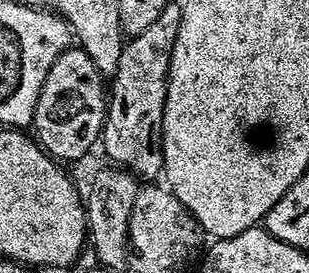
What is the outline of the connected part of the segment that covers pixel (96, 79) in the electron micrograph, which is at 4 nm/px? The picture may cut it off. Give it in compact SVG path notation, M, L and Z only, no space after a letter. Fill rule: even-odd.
M78 45L68 47L49 69L37 97L33 132L38 146L55 161L79 159L89 154L91 146L100 142L108 102L109 91L105 86L105 77L97 65L93 65L89 53L85 53Z

